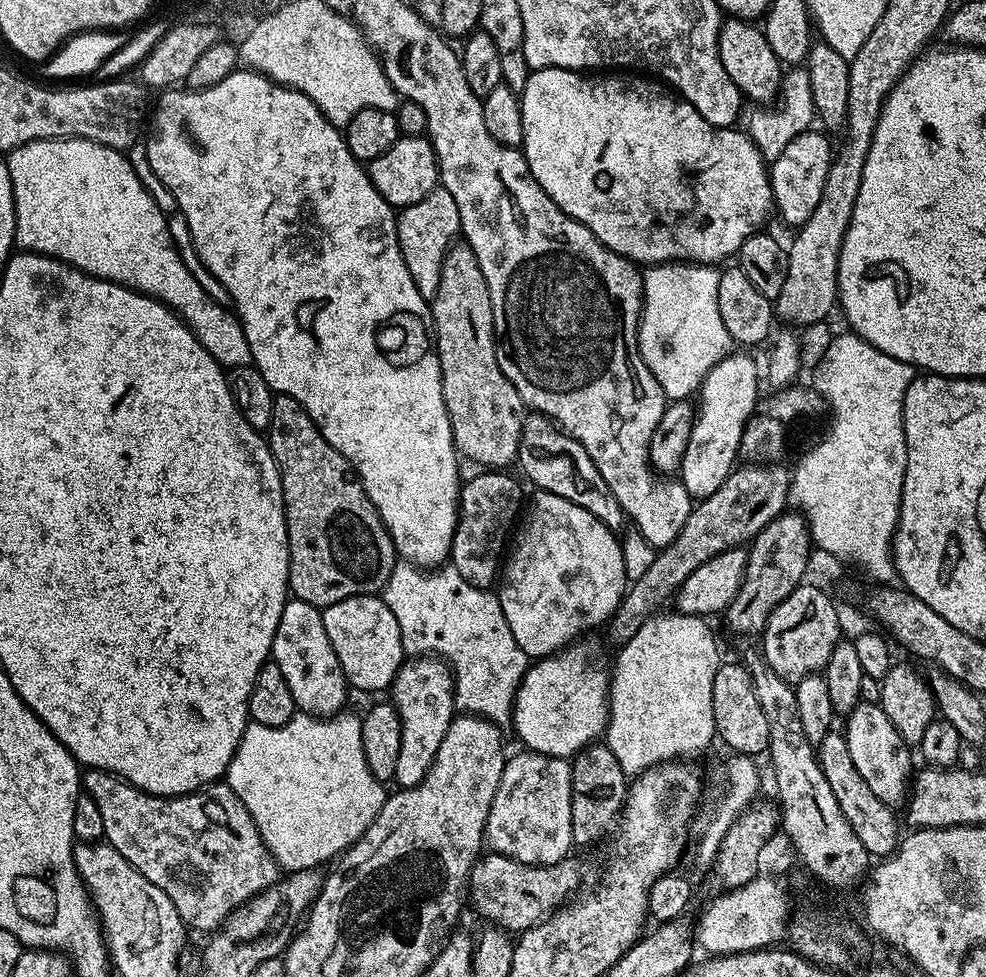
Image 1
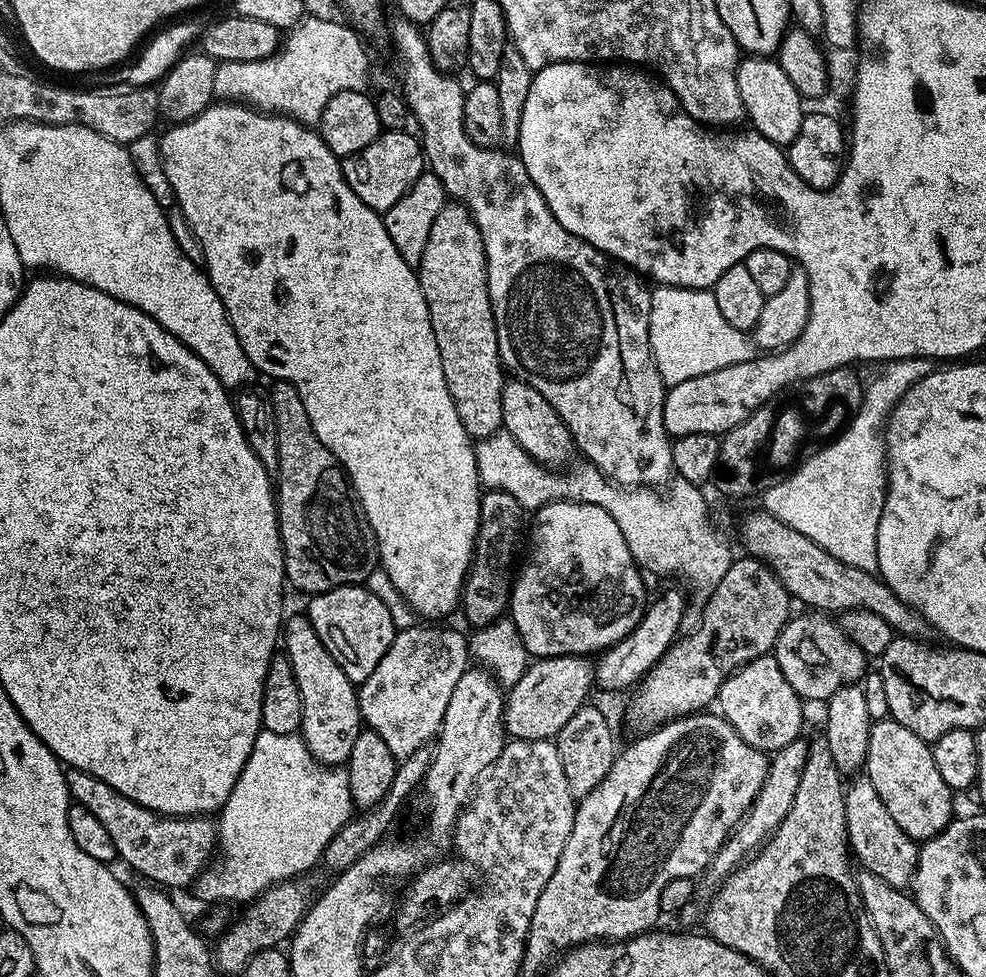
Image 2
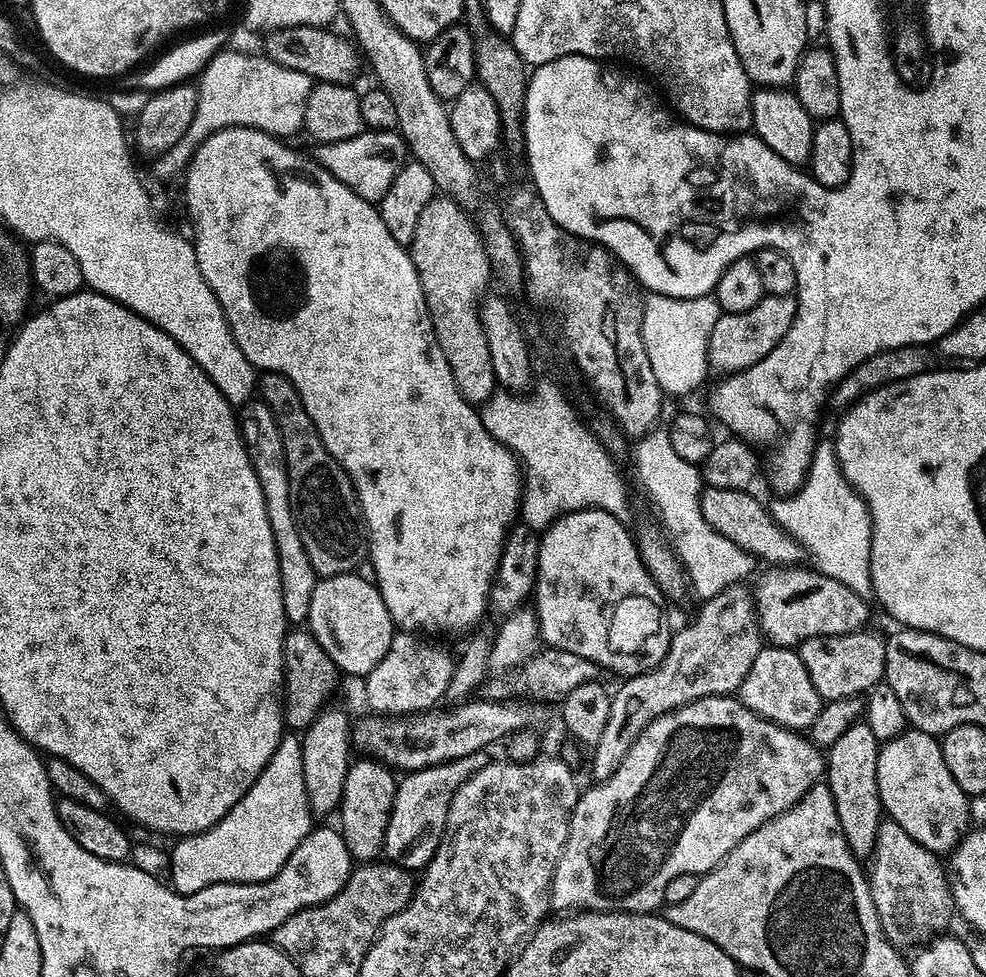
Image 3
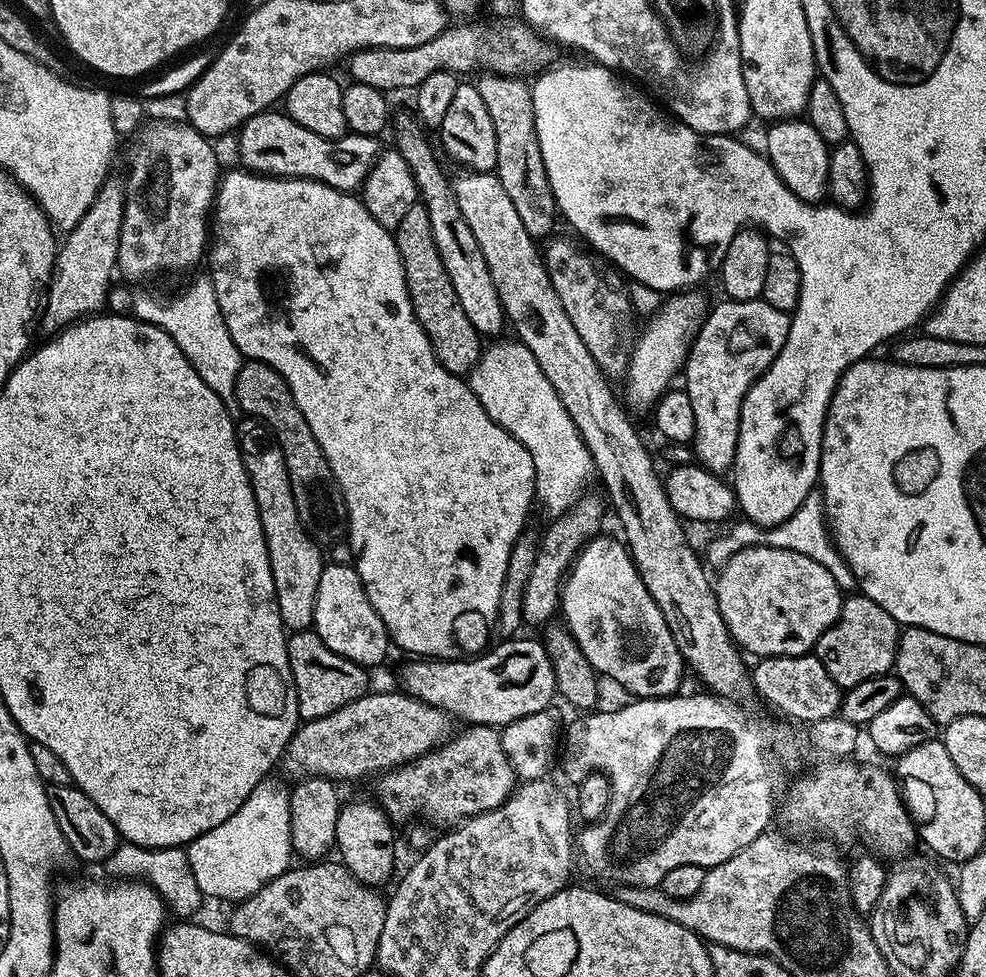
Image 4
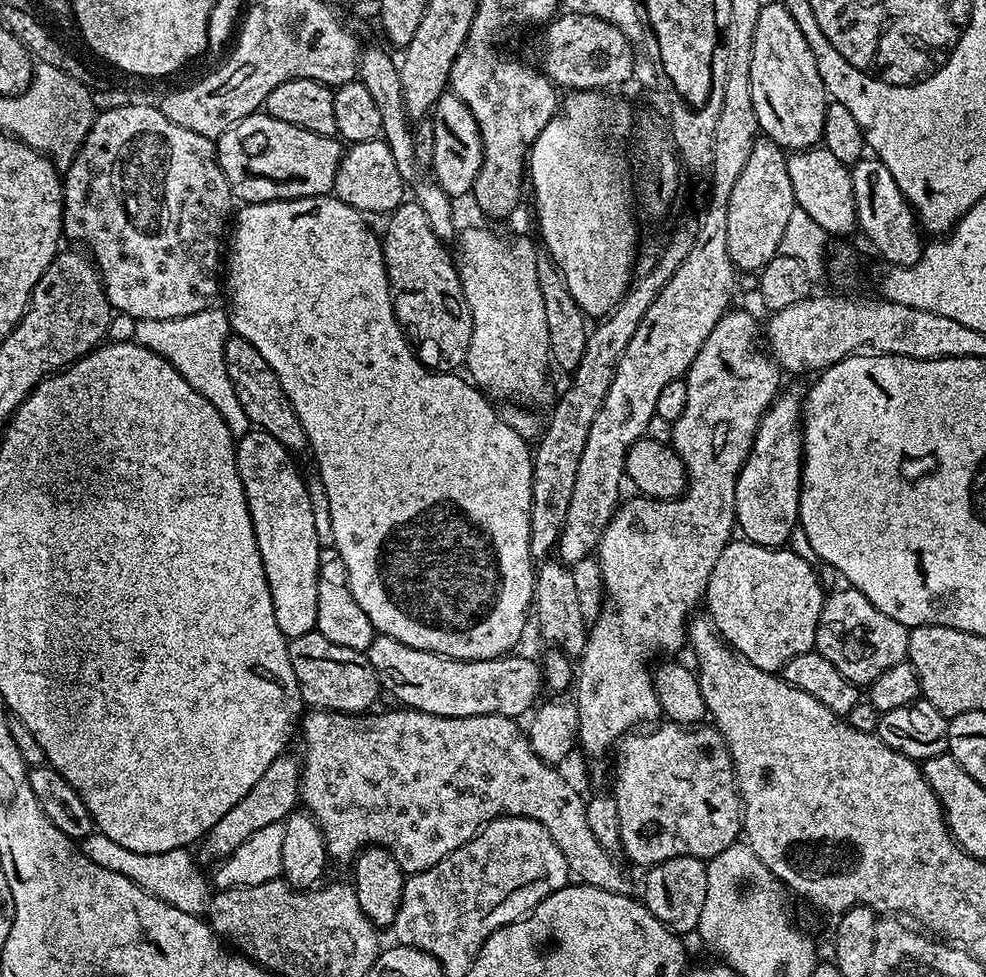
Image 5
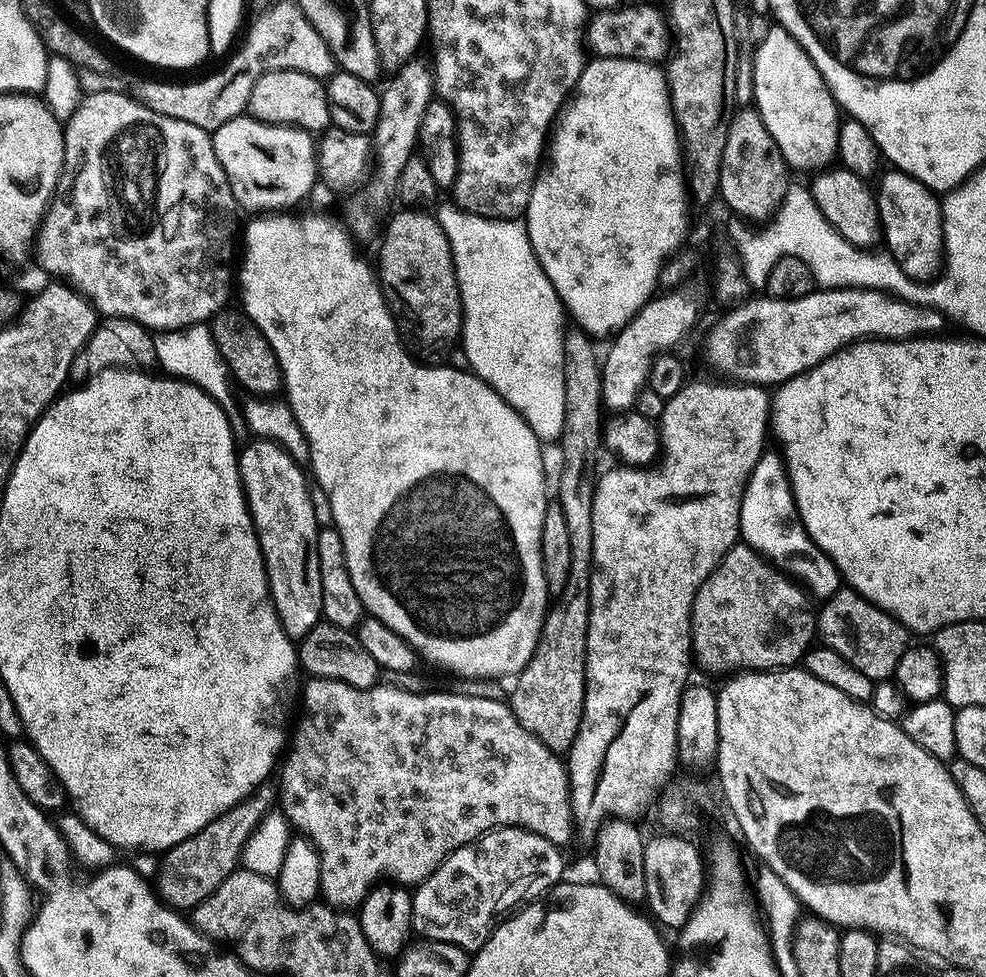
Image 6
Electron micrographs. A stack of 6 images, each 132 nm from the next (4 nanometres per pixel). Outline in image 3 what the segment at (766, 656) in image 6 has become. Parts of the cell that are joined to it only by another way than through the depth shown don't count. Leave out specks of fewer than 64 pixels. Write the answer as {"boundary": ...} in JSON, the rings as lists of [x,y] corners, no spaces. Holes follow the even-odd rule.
{"boundary":[[[768,566],[763,570],[764,573],[757,578],[756,584],[754,583],[754,599],[756,602],[756,620],[760,623],[760,630],[763,639],[767,641],[769,645],[779,646],[782,648],[796,648],[803,642],[803,640],[809,640],[815,636],[841,636],[842,634],[850,634],[851,632],[859,632],[865,627],[864,624],[868,620],[868,603],[869,601],[863,596],[854,594],[854,590],[850,590],[850,586],[842,586],[842,582],[834,582],[834,578],[830,578],[826,574],[817,572],[815,567],[807,566]]]}

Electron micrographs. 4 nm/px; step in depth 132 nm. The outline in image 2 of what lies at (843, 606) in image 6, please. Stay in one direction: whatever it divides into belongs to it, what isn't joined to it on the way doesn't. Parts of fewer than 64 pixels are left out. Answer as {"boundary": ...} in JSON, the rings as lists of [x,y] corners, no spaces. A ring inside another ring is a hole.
{"boundary":[[[816,610],[805,611],[805,616],[793,615],[784,625],[776,640],[774,655],[786,682],[794,686],[801,701],[827,702],[840,687],[855,685],[866,675],[864,651],[848,637],[835,619]]]}

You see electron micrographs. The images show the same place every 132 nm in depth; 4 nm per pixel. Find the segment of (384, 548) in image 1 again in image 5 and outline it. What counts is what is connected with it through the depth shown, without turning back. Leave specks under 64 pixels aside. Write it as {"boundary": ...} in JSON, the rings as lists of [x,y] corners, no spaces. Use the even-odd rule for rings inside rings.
{"boundary":[[[235,334],[229,335],[224,347],[224,357],[226,374],[230,374],[230,382],[238,394],[238,402],[242,402],[242,410],[246,410],[249,425],[261,432],[269,432],[293,454],[305,451],[308,448],[308,435],[286,390],[282,390],[278,374],[274,374],[270,362],[266,362],[266,358],[262,358],[262,354],[258,354],[258,350],[254,350],[254,346],[250,346],[246,338]]]}

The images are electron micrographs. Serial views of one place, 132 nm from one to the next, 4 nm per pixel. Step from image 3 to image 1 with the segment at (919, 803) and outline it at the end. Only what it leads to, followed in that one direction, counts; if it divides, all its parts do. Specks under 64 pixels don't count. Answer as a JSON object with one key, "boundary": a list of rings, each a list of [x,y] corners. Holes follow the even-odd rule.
{"boundary":[[[859,702],[846,716],[848,725],[842,728],[846,738],[846,746],[850,746],[850,758],[854,761],[854,766],[858,769],[858,774],[862,774],[862,779],[866,781],[866,786],[882,798],[882,802],[893,806],[903,805],[910,792],[910,781],[914,776],[912,768],[913,749],[898,734],[894,722],[886,718],[884,711],[879,704],[865,704]]]}

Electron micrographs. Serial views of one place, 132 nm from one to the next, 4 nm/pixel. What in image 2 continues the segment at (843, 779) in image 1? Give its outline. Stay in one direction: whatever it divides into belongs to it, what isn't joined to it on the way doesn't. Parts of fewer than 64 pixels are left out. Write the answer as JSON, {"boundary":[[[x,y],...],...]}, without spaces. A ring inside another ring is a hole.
{"boundary":[[[860,778],[852,785],[849,783],[844,793],[844,801],[846,802],[848,846],[858,864],[858,859],[860,859],[859,867],[870,874],[878,874],[878,878],[882,878],[890,886],[901,890],[907,889],[912,883],[912,876],[916,873],[916,863],[920,857],[917,841],[912,840],[906,834],[906,830],[902,830],[902,826],[898,826],[898,822],[894,822],[894,818],[890,818],[890,810],[886,810],[886,806],[882,806],[882,798],[878,798],[878,790],[874,790],[874,786],[867,778]]]}

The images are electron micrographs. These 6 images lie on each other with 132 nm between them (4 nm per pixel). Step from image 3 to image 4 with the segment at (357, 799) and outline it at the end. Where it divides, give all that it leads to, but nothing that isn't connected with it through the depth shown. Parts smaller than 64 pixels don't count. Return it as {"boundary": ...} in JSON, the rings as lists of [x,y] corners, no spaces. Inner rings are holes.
{"boundary":[[[375,799],[372,800],[352,800],[343,805],[338,814],[338,826],[336,827],[335,851],[340,851],[339,863],[346,865],[350,874],[358,878],[362,883],[369,886],[381,886],[388,879],[393,879],[392,871],[396,868],[396,832],[394,821],[388,817],[388,813],[380,807]]]}

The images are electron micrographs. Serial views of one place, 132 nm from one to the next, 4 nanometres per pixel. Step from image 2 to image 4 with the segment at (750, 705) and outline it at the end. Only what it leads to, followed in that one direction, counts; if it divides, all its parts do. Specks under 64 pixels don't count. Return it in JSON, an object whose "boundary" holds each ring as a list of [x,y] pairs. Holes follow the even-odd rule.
{"boundary":[[[814,654],[807,656],[765,656],[751,669],[752,687],[772,708],[777,708],[789,721],[804,720],[805,725],[830,718],[840,711],[842,689],[826,674],[826,666]]]}

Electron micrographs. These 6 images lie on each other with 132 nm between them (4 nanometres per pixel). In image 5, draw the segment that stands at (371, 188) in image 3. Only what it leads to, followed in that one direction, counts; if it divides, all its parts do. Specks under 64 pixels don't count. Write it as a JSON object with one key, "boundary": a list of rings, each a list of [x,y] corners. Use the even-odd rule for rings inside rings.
{"boundary":[[[263,111],[230,126],[218,137],[215,146],[216,160],[232,187],[233,197],[244,204],[329,195],[346,151],[335,135],[316,134]]]}

